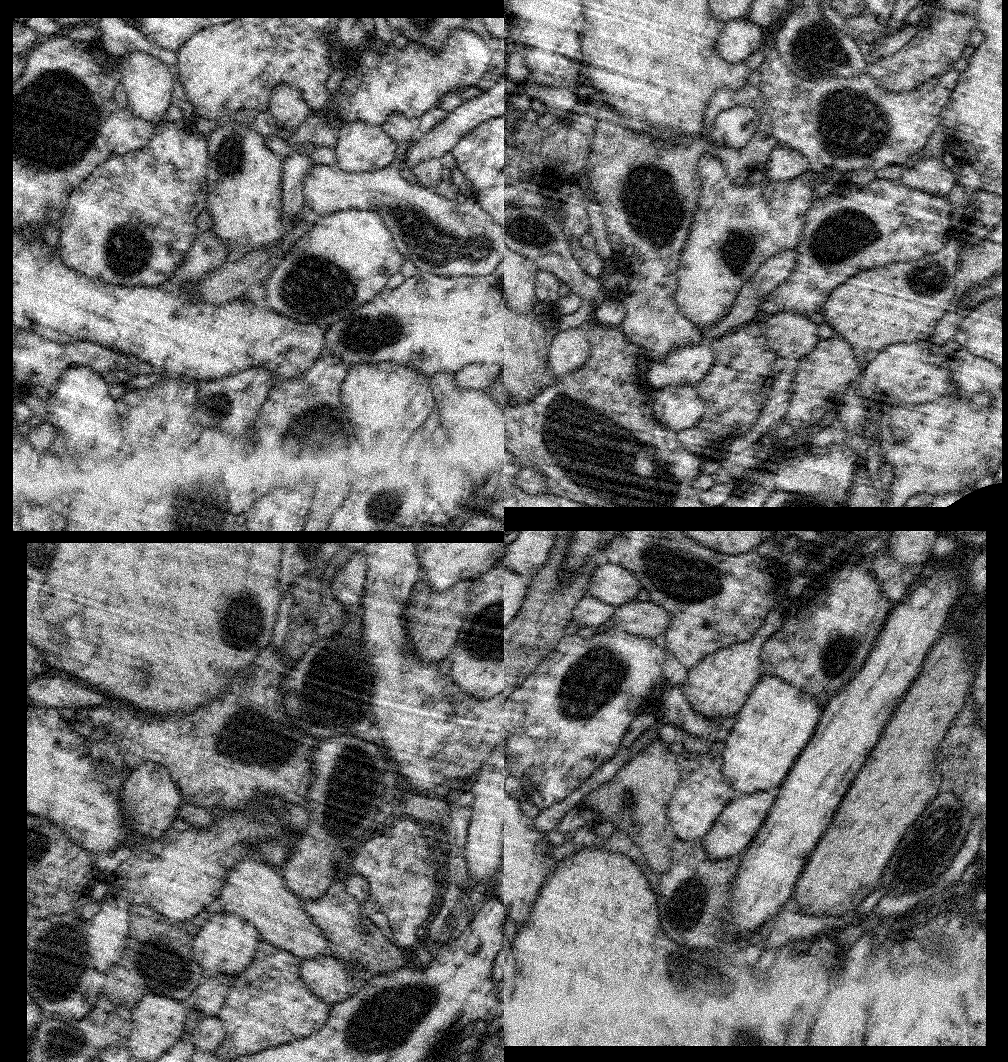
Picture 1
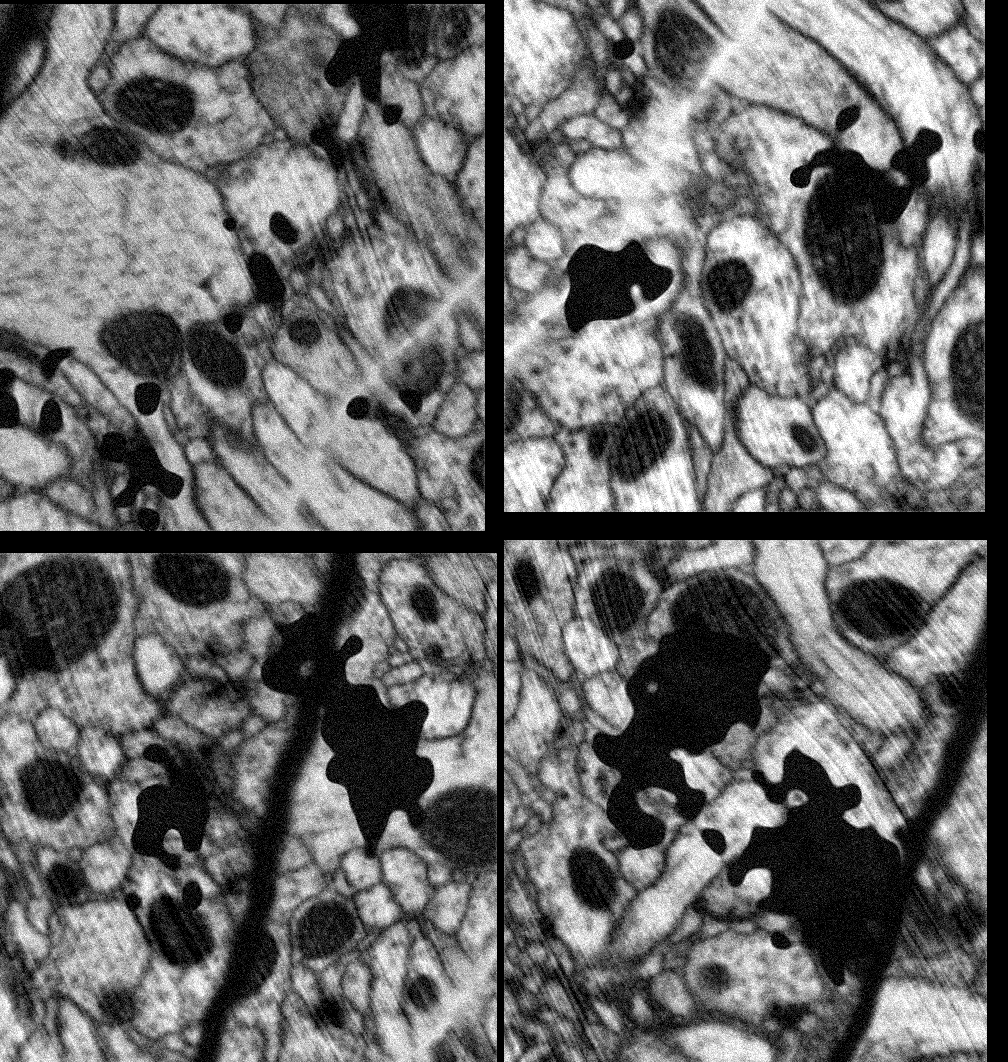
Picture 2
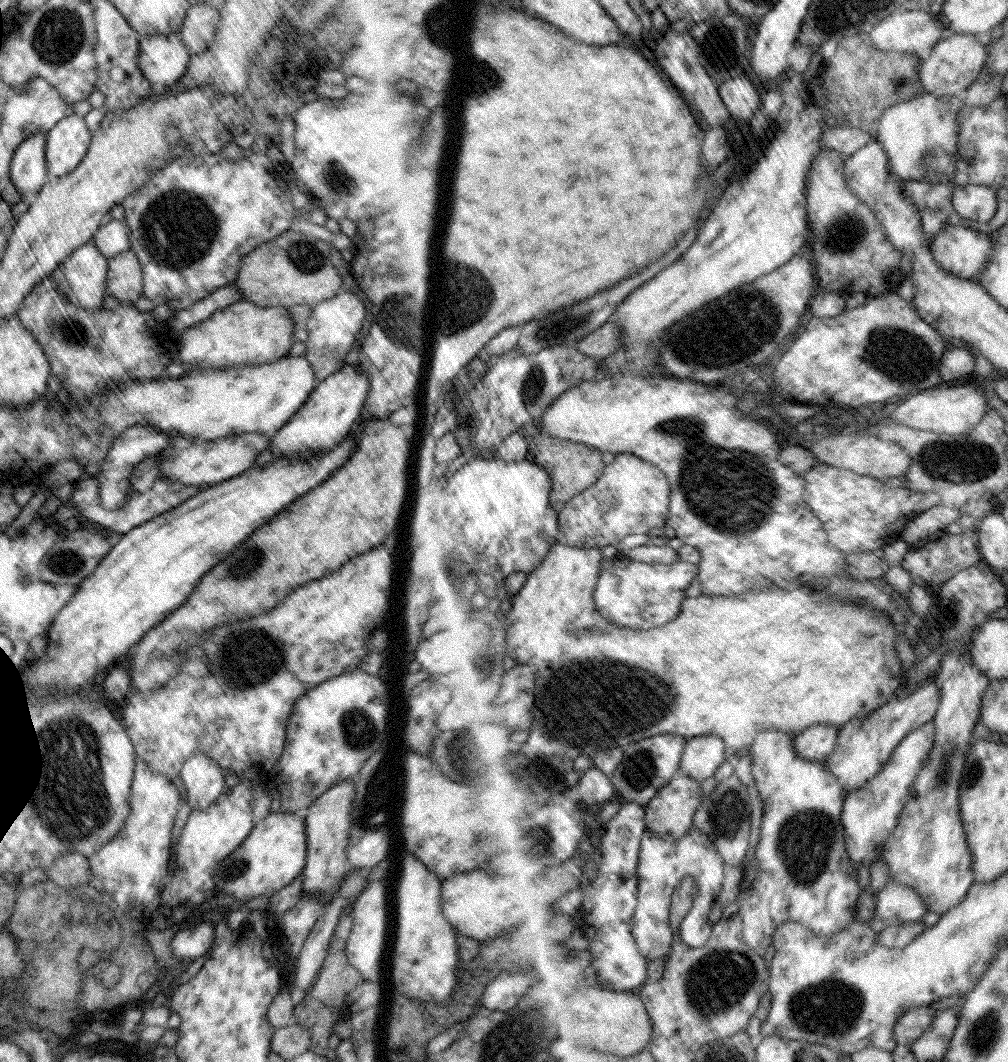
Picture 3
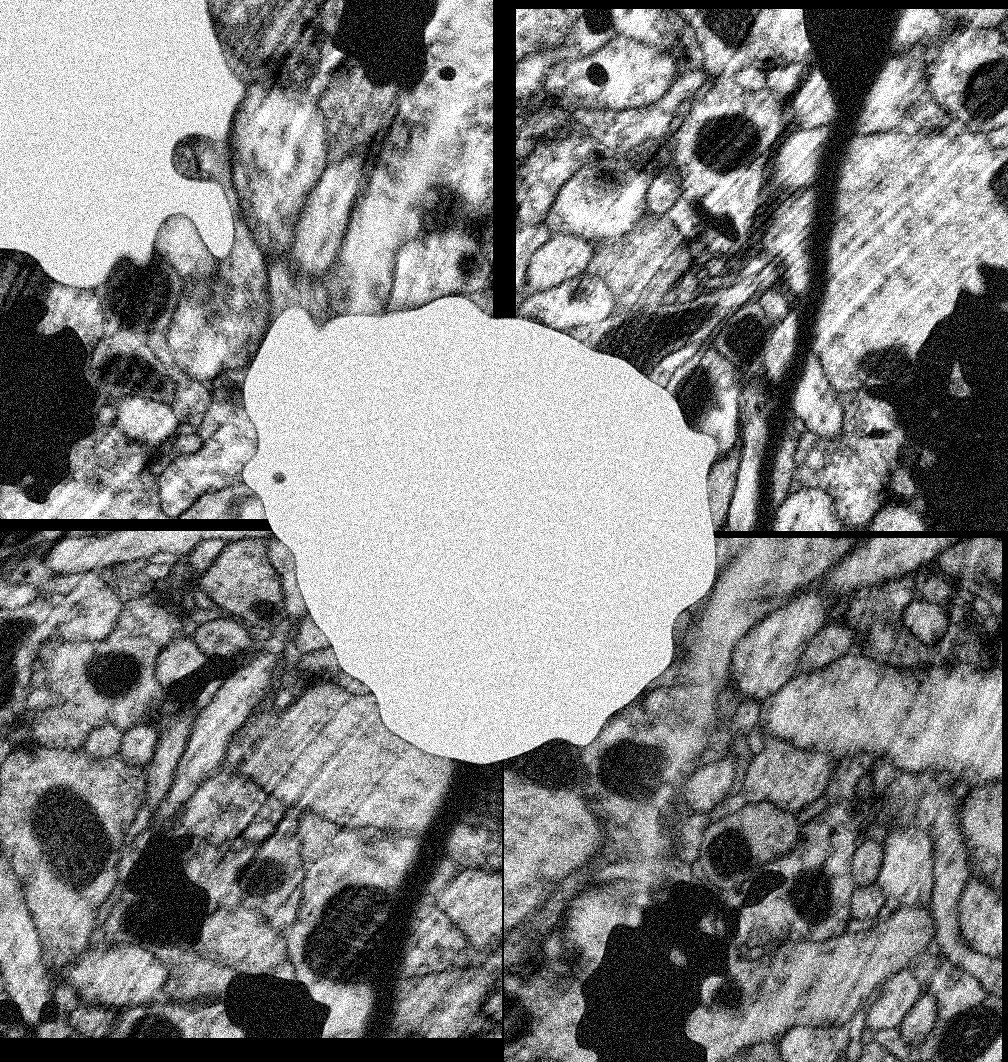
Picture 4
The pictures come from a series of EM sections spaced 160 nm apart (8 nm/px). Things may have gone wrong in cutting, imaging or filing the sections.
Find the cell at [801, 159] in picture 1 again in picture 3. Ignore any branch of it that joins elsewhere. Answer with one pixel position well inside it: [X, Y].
[818, 743]

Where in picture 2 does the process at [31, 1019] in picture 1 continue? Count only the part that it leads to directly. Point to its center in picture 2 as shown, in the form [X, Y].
[731, 550]

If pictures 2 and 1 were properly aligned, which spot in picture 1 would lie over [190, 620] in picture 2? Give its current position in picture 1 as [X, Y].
[543, 336]

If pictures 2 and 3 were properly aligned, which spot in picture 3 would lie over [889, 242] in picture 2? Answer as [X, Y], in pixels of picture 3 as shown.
[185, 662]

